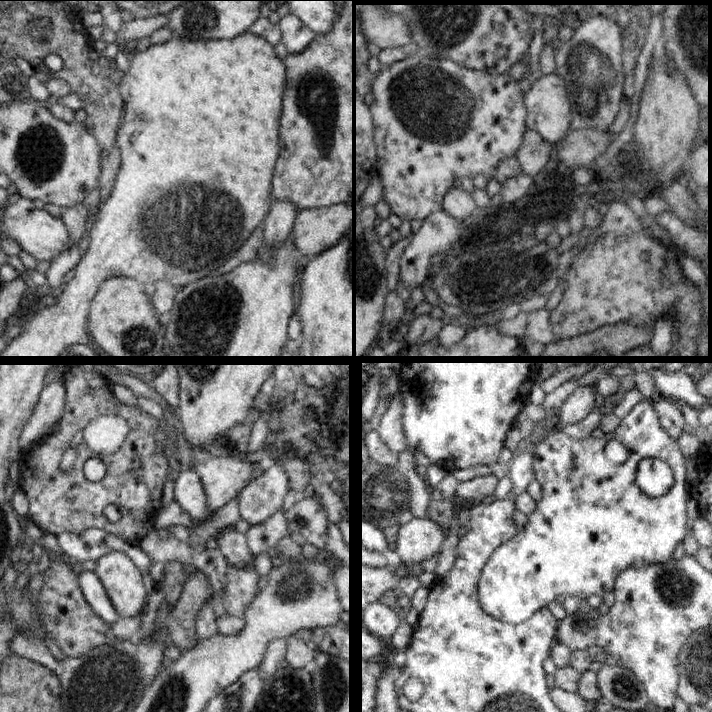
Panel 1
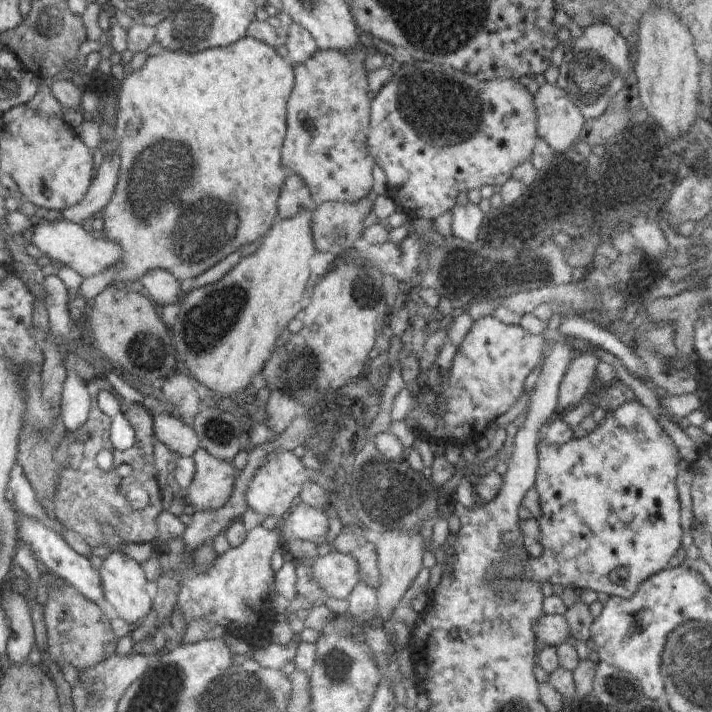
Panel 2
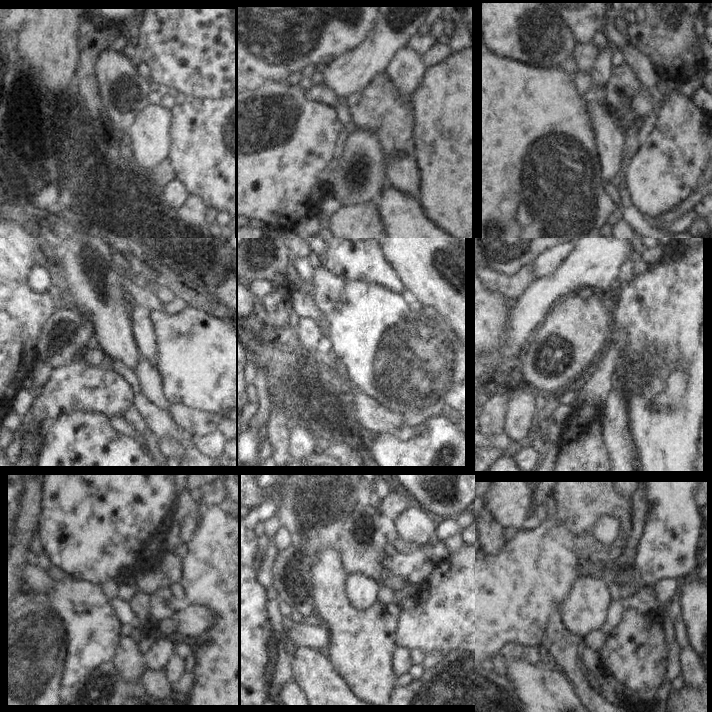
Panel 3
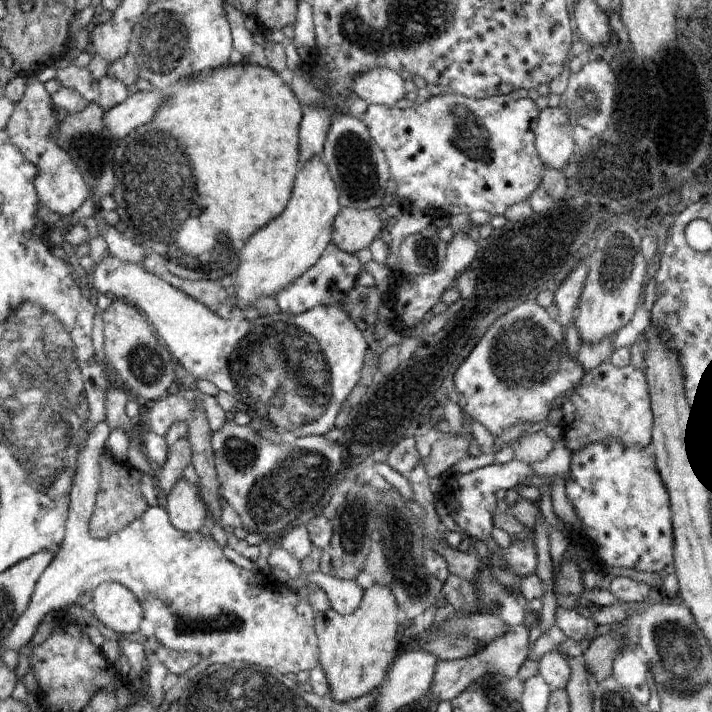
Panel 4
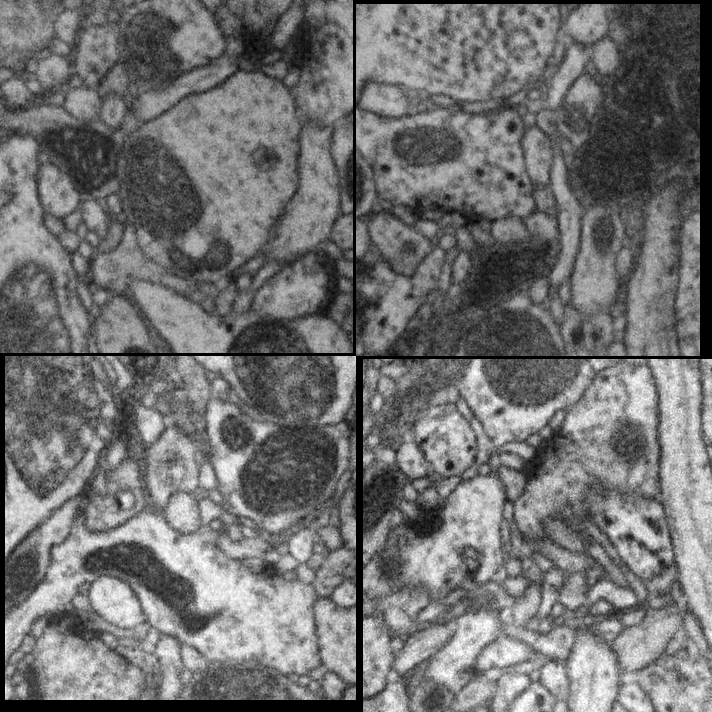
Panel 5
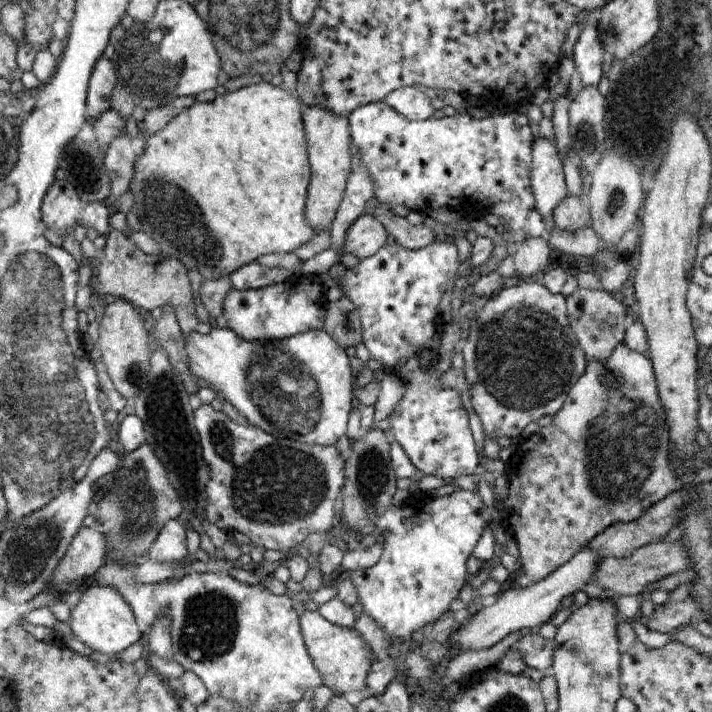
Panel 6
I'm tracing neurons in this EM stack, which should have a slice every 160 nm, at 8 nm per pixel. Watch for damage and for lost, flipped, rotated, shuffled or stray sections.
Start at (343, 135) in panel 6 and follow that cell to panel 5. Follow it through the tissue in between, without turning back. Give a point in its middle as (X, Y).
(314, 214)

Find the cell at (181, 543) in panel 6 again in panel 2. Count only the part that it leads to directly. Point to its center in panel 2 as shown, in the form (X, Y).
(214, 485)

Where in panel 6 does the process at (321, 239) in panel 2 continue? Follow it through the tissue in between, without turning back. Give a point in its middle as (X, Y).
(366, 237)

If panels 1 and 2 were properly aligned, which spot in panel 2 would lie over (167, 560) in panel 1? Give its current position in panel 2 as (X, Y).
(174, 551)

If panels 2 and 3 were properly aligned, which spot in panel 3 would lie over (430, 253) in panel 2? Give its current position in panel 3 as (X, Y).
(271, 244)

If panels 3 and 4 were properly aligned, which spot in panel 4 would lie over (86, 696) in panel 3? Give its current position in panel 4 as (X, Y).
(632, 704)

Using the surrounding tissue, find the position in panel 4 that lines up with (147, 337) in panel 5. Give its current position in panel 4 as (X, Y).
(150, 340)

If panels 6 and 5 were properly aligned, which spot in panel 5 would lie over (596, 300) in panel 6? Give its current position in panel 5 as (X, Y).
(583, 304)

